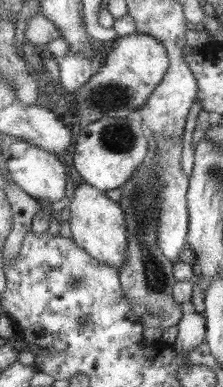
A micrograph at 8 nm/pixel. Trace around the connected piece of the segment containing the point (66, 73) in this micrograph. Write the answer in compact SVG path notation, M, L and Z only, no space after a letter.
M68 54L66 57L56 57L60 70L60 85L70 95L79 91L90 78L100 69L100 61Z

